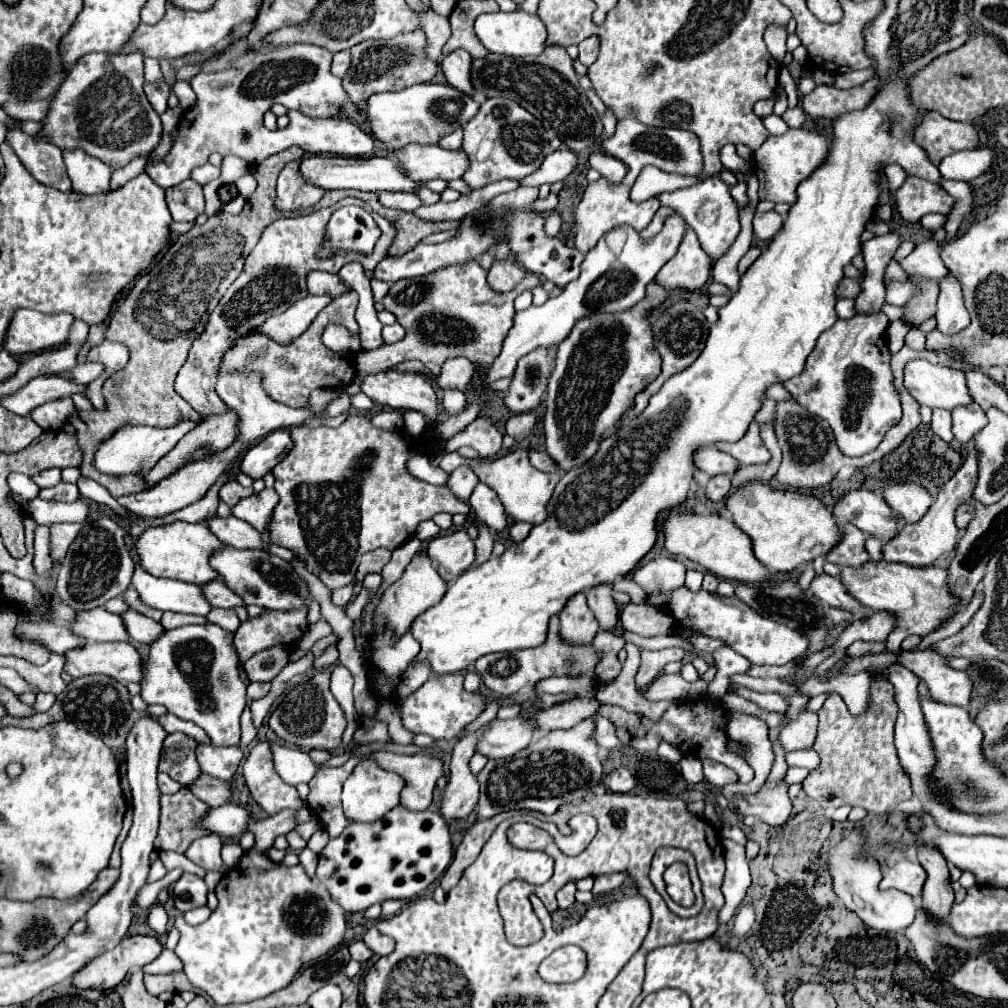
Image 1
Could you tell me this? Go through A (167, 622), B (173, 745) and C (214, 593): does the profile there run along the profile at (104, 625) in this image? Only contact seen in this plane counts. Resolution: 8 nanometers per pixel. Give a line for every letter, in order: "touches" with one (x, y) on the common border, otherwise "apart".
A: apart
B: apart
C: apart

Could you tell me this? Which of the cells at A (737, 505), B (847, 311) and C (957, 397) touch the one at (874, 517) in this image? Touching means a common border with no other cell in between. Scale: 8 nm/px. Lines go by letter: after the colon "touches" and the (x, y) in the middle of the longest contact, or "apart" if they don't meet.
A: touches (836, 517)
B: apart
C: apart

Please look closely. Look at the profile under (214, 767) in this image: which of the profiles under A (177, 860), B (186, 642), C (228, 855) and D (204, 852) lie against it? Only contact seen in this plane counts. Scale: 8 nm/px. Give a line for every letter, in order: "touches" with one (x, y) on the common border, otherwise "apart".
A: apart
B: touches (224, 745)
C: apart
D: apart

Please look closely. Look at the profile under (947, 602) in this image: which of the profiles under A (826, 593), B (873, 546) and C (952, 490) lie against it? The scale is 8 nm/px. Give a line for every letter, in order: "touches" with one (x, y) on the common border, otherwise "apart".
A: touches (853, 596)
B: touches (875, 561)
C: touches (908, 565)

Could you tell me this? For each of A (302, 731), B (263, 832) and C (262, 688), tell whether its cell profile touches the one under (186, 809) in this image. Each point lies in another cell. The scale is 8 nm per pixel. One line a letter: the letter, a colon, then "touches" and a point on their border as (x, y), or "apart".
A: apart
B: apart
C: apart

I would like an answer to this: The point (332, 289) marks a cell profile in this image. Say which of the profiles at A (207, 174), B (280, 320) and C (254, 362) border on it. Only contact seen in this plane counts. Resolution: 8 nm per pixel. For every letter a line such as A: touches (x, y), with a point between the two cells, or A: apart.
A: apart
B: touches (321, 295)
C: touches (341, 295)

